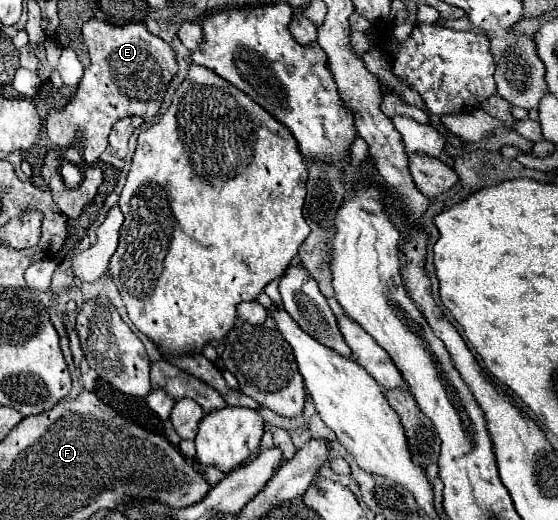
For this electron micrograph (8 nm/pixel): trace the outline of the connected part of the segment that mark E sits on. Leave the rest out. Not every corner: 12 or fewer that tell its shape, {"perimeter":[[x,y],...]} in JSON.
{"perimeter":[[144,24],[82,26],[90,66],[46,134],[94,164],[176,74]]}

